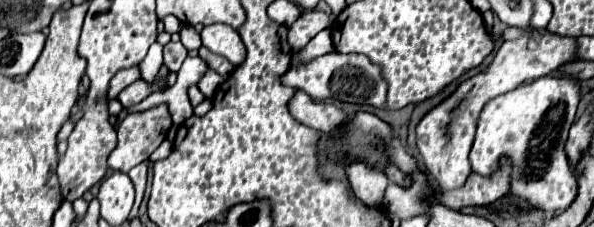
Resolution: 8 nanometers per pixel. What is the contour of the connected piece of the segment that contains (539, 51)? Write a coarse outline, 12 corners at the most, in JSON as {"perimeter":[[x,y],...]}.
{"perimeter":[[575,39],[503,41],[485,71],[423,115],[417,147],[441,191],[471,175],[483,107],[575,59]]}

